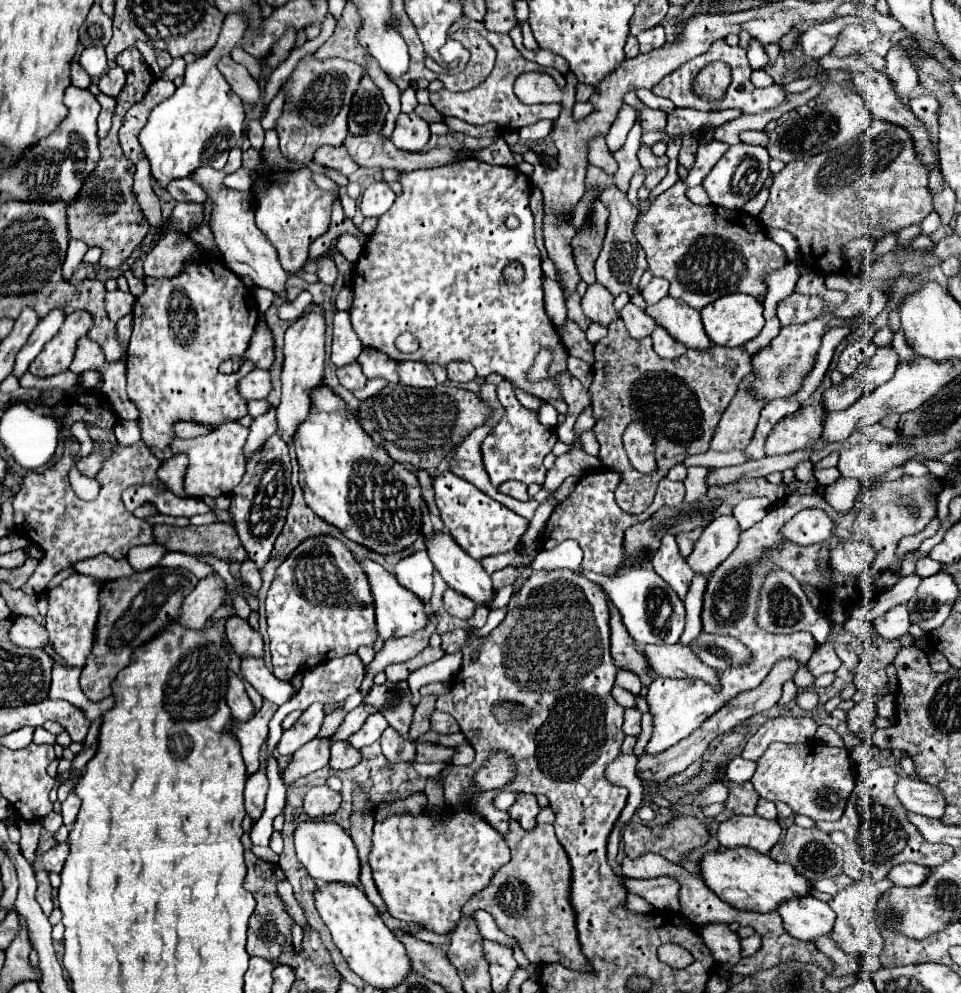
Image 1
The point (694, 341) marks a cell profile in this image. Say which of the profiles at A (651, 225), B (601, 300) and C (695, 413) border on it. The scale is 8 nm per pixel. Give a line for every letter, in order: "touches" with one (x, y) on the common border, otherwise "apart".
A: touches (684, 302)
B: apart
C: touches (700, 350)

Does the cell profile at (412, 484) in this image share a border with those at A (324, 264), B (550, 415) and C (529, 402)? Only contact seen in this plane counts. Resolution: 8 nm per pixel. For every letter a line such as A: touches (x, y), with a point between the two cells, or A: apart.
A: apart
B: apart
C: apart

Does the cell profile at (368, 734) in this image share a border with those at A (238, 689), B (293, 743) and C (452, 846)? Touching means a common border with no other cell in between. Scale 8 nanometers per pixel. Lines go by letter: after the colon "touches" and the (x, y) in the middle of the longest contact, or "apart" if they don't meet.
A: apart
B: apart
C: apart

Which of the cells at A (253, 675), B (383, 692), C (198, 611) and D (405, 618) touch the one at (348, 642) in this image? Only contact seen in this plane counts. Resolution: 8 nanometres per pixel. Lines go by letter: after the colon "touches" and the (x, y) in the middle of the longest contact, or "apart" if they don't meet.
A: touches (278, 678)
B: apart
C: apart
D: touches (372, 596)

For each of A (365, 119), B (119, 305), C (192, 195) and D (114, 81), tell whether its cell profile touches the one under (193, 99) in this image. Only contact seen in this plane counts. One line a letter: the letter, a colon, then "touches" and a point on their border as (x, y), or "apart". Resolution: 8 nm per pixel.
A: apart
B: apart
C: touches (177, 179)
D: apart

